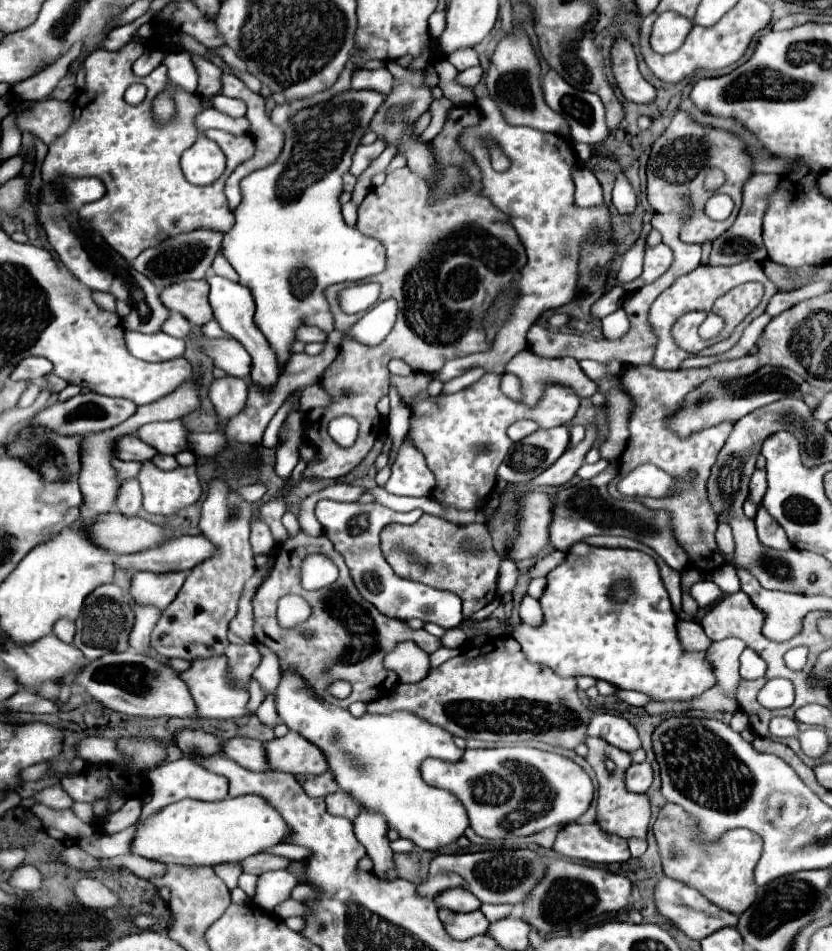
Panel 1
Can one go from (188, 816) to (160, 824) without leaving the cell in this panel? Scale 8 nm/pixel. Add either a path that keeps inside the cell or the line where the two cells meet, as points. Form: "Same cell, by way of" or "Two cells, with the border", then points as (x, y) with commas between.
Same cell, by way of (182, 826)

